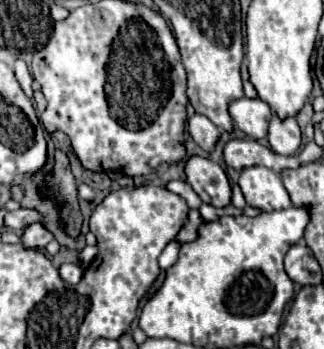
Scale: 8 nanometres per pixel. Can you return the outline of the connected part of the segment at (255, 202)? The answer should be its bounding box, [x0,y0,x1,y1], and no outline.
[238,167,292,211]

